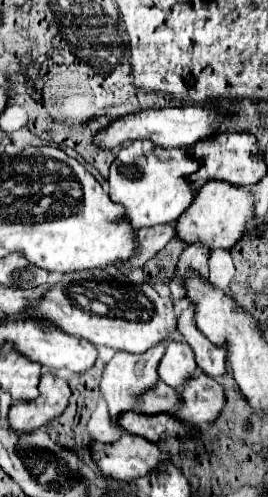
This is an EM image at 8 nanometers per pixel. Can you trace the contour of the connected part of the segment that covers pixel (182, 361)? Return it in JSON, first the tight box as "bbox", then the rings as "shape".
{"bbox":[158,341,196,389],"shape":[[[170,341],[168,349],[158,365],[158,377],[166,385],[180,389],[188,377],[192,377],[196,369],[194,353],[184,341]]]}

